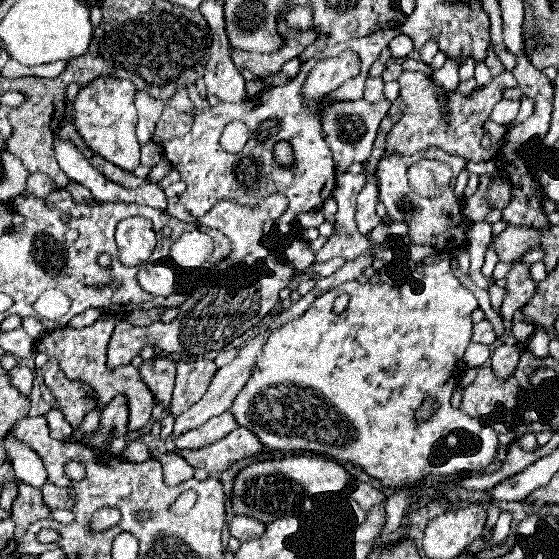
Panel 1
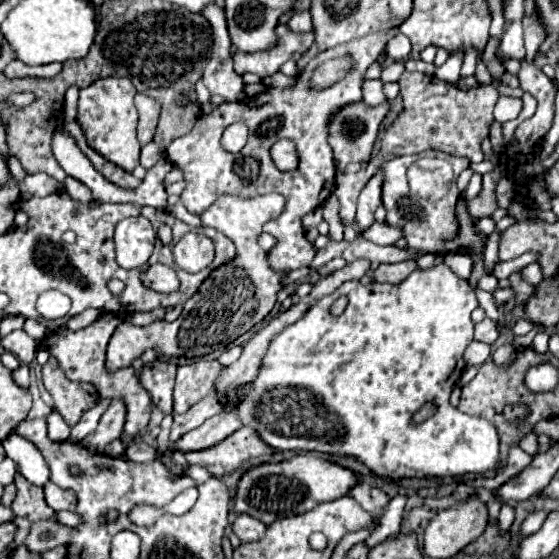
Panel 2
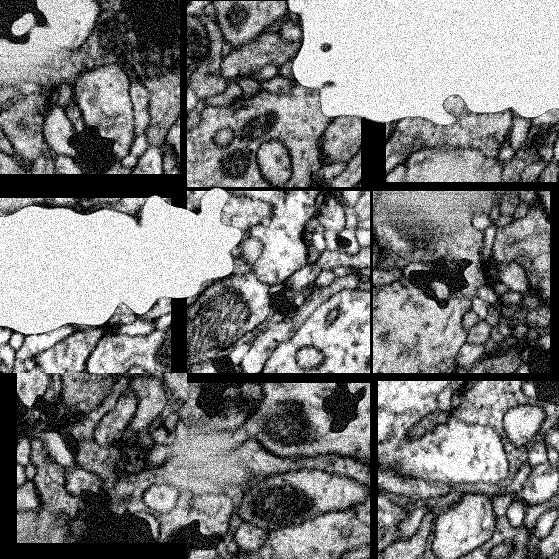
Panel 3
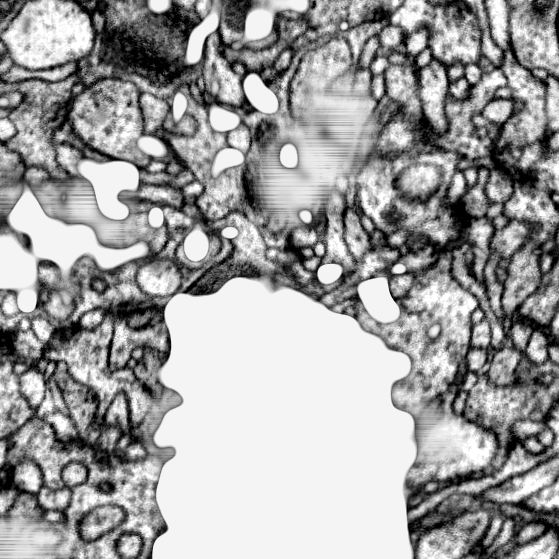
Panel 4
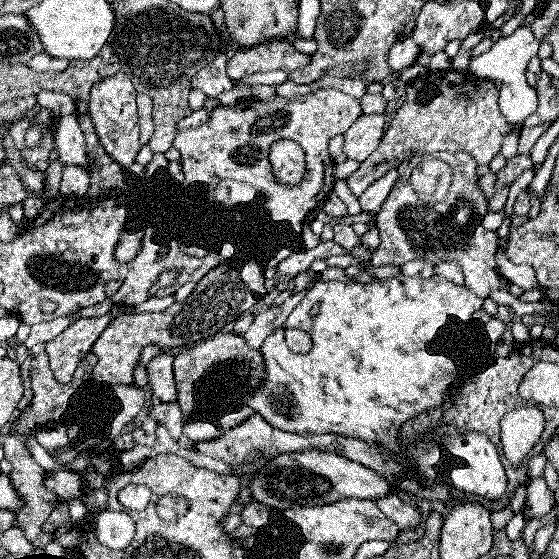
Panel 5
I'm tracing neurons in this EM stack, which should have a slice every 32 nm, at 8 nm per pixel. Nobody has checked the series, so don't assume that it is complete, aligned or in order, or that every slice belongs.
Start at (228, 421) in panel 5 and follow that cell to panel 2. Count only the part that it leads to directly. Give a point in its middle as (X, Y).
(219, 429)

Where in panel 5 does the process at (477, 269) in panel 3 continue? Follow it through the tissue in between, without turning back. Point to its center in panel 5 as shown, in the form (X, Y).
(442, 233)

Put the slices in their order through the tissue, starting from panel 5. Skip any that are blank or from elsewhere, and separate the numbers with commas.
5, 3, 2, 1, 4

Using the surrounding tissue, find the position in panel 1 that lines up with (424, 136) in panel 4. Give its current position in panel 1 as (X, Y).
(435, 136)

